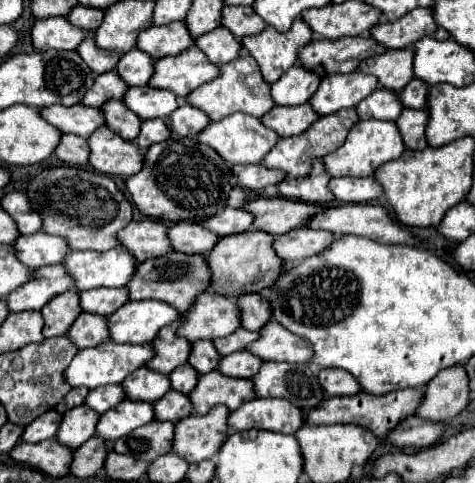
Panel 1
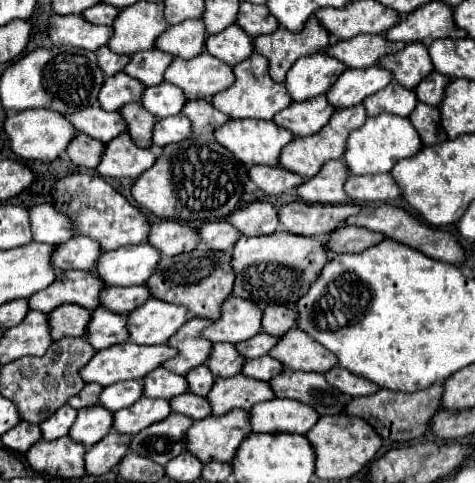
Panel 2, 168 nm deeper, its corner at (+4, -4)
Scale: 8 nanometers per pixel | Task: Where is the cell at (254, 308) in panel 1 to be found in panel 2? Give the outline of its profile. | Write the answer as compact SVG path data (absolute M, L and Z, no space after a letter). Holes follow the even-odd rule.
M269 305L263 311L261 329L269 335L281 337L287 329L295 325L295 309L287 309L283 305Z

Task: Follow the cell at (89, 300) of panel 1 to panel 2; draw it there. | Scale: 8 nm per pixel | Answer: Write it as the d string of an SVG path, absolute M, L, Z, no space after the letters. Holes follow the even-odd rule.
M145 285L137 287L105 287L99 293L99 305L115 313L131 313L143 301L149 299Z

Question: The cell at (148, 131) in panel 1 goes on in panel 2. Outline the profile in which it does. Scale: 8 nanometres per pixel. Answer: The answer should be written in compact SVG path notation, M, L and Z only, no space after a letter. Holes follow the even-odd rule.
M175 115L175 117L165 117L159 119L153 127L153 145L169 145L169 143L179 143L183 139L191 137L191 123L185 115Z

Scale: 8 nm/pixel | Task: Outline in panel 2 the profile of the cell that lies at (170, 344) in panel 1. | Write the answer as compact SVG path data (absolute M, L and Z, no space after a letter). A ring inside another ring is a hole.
M189 319L169 341L167 345L177 349L177 355L169 361L163 363L165 369L177 373L177 375L185 375L187 371L191 371L193 367L199 367L201 363L205 363L209 351L211 351L211 343L207 339L201 337L201 329L205 329L211 321L207 319Z

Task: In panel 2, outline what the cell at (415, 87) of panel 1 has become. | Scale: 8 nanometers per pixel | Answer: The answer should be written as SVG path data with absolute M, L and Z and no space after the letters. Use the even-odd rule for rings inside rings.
M439 73L427 75L427 77L415 87L417 99L419 99L421 103L425 103L425 105L437 107L437 105L441 103L441 99L443 99L443 87L447 85L447 81L449 81L449 79L443 79L443 75L439 75Z

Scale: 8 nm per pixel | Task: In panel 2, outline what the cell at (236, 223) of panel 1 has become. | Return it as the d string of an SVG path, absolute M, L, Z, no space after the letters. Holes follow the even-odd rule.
M255 201L255 203L249 203L247 207L239 207L225 221L233 225L241 235L247 235L247 237L269 235L269 233L275 233L279 227L275 207L265 201Z

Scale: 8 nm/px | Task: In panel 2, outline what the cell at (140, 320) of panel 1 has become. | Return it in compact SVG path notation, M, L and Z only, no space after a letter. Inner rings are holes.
M147 299L127 315L129 341L137 345L161 345L189 319L187 309L159 299Z

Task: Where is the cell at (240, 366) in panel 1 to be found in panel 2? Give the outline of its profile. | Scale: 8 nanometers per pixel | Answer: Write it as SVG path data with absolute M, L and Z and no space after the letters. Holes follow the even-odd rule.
M257 357L257 359L251 359L251 361L245 361L241 373L245 377L253 377L253 379L269 382L271 377L277 375L277 371L281 371L283 365L279 365L275 359L271 357Z

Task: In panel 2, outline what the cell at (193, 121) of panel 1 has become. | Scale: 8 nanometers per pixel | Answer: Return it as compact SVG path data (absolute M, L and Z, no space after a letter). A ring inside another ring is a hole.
M187 101L185 107L181 109L181 113L185 117L189 117L195 135L213 133L217 127L221 127L229 119L221 111L213 109L211 103L207 103L207 101Z

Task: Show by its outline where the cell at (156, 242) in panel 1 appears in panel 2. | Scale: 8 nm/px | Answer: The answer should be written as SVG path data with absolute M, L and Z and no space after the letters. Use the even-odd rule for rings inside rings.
M159 221L151 223L147 243L155 247L161 255L179 255L197 247L195 229L179 223L179 221Z

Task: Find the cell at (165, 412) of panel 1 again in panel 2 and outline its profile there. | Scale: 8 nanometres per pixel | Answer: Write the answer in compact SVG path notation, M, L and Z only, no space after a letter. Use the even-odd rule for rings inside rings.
M183 393L183 395L177 395L169 401L171 405L171 411L173 413L183 413L191 419L203 419L207 415L211 415L211 407L207 403L205 397L199 397L199 395L191 395L191 393Z

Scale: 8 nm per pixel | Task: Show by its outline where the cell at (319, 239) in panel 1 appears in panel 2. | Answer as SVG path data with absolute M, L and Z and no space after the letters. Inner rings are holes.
M341 225L327 237L325 247L333 253L359 253L381 239L383 235L371 235L371 231Z

